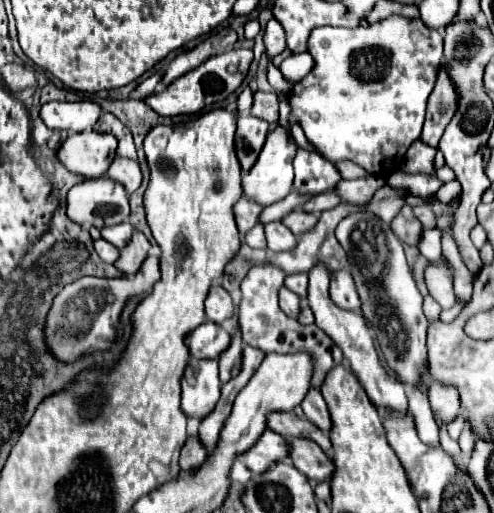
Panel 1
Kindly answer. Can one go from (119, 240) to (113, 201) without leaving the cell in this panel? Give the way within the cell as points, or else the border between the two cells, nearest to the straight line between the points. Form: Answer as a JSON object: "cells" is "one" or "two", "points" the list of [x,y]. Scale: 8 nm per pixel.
{"cells":"two","points":[[100,230],[107,227],[119,225],[119,223],[129,221]]}

